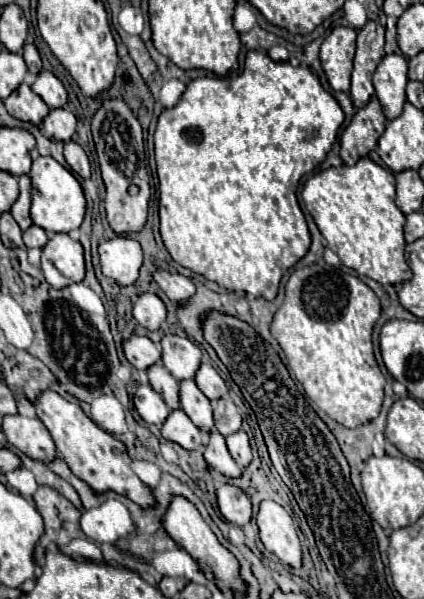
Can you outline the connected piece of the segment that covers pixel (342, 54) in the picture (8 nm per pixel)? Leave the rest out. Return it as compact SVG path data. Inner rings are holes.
M335 26L331 34L323 40L319 58L325 70L327 82L333 90L349 92L349 80L353 70L357 32L347 26Z

